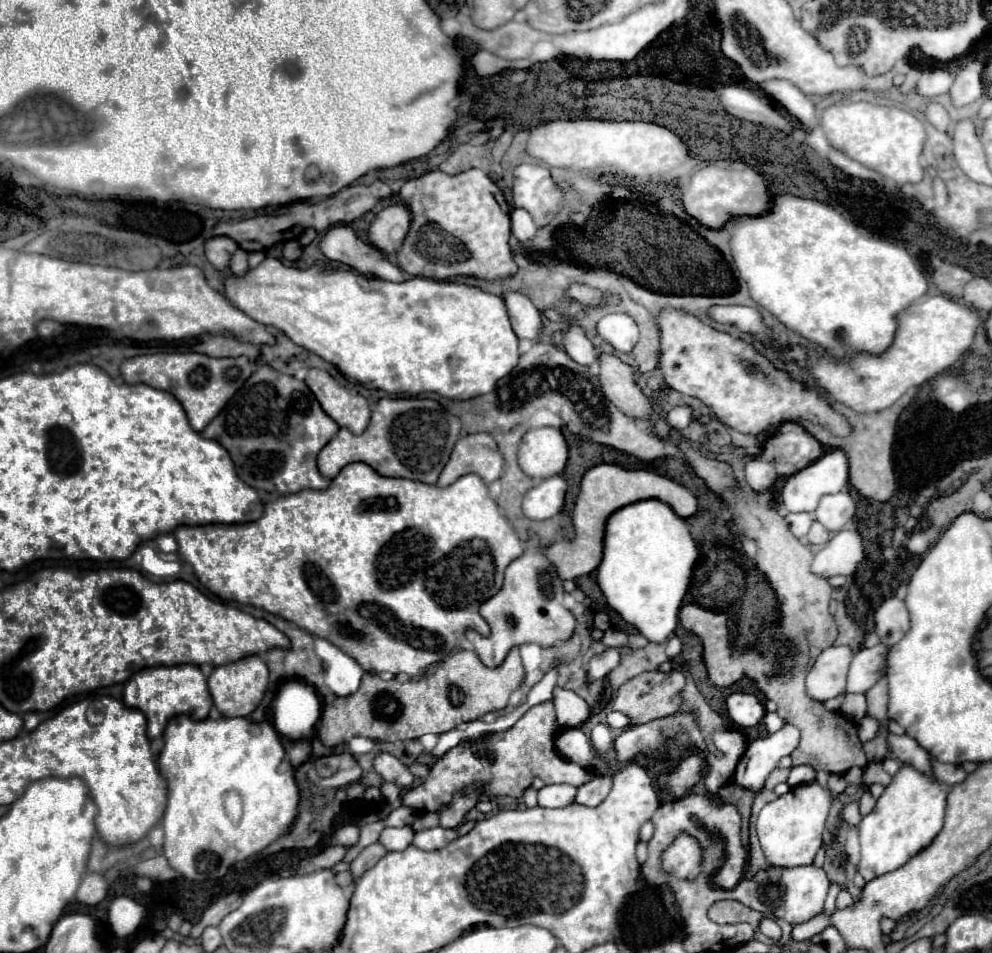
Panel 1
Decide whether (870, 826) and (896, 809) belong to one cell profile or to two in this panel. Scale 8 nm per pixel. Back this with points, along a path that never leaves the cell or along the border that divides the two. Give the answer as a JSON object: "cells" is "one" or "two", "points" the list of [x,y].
{"cells":"one","points":[[875,821]]}

